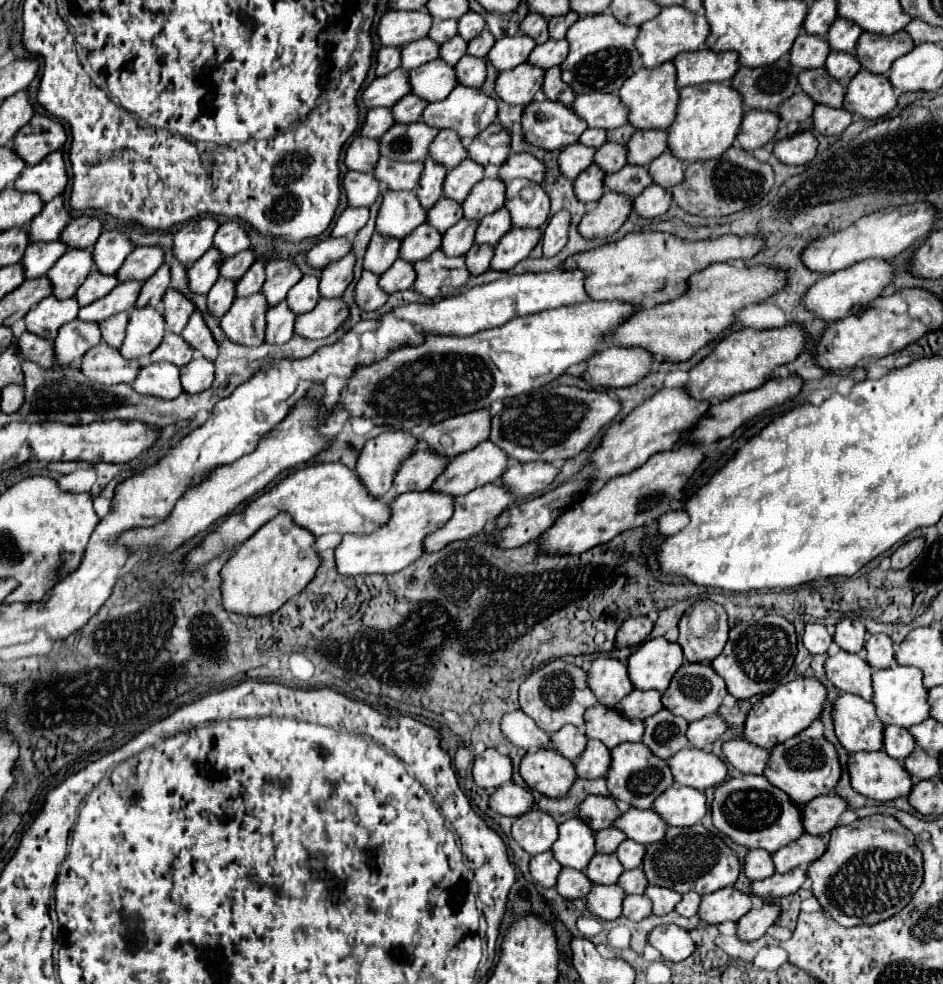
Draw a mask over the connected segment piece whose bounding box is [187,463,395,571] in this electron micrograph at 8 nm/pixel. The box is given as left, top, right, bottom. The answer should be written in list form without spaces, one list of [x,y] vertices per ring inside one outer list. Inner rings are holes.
[[[319,463],[319,465],[311,465],[311,467],[305,467],[305,469],[299,469],[299,471],[291,473],[291,475],[287,475],[277,487],[273,487],[271,491],[267,491],[267,493],[263,493],[261,497],[257,497],[251,505],[247,505],[247,507],[243,509],[241,515],[231,515],[231,517],[229,517],[227,521],[223,521],[211,535],[207,535],[205,541],[203,541],[195,551],[189,553],[189,557],[187,557],[187,569],[189,569],[189,571],[191,571],[191,569],[197,569],[197,567],[205,565],[207,561],[211,561],[213,557],[217,557],[221,551],[239,547],[239,545],[241,545],[243,541],[247,541],[261,525],[265,525],[267,521],[271,521],[279,511],[287,511],[287,513],[293,517],[293,521],[295,521],[297,525],[307,527],[315,537],[321,537],[321,535],[325,535],[325,533],[369,535],[369,533],[377,531],[379,527],[383,527],[383,525],[391,519],[391,507],[389,507],[389,503],[393,501],[393,497],[395,497],[395,493],[389,493],[389,495],[385,495],[385,497],[375,499],[375,497],[365,489],[365,485],[359,481],[357,473],[351,471],[351,469],[347,469],[347,467],[341,465],[341,463]]]

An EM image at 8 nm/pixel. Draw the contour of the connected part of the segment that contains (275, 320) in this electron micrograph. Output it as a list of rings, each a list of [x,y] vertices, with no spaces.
[[[285,301],[267,311],[267,327],[265,327],[265,343],[269,345],[285,345],[293,337],[295,315],[285,307]]]

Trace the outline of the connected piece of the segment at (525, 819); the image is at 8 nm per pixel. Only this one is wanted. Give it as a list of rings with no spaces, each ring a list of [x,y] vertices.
[[[533,809],[517,817],[511,825],[511,835],[517,845],[529,855],[539,855],[549,851],[557,839],[557,823],[551,815],[541,809]]]

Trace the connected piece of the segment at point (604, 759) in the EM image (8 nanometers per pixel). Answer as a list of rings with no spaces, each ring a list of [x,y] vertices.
[[[589,741],[585,751],[573,763],[579,779],[605,777],[605,771],[609,769],[609,749],[597,741]]]

